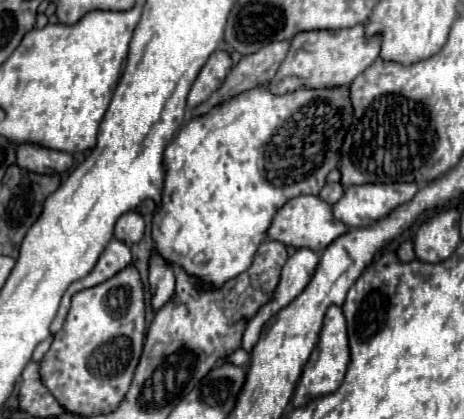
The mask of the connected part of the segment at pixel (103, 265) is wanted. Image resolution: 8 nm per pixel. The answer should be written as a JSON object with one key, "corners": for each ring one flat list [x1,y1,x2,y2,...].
{"corners":[[112,238,110,244,106,246,106,250,102,252,98,264,94,266,94,270,92,270,88,276,84,276,82,280,76,280,74,284,70,284,70,288,66,290,66,294,64,294,60,302,58,316,54,318,54,322,52,322,52,326,50,326,52,336,62,328,64,316,68,314,68,308,70,308,70,298,72,298,76,292,106,282,108,278,112,278,114,274,118,274,122,268,126,268,130,262,132,262,130,248,128,248,124,242]]}

